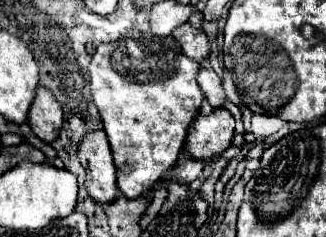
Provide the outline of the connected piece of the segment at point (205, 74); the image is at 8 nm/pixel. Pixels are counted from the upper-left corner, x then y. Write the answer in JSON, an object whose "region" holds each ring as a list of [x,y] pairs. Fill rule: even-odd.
{"region":[[[208,59],[204,63],[200,63],[200,73],[198,73],[196,81],[202,87],[208,103],[212,107],[222,107],[222,101],[224,101],[226,93],[224,93],[224,87],[222,87],[222,81],[214,73],[214,69],[212,69],[212,65],[210,65]]]}

